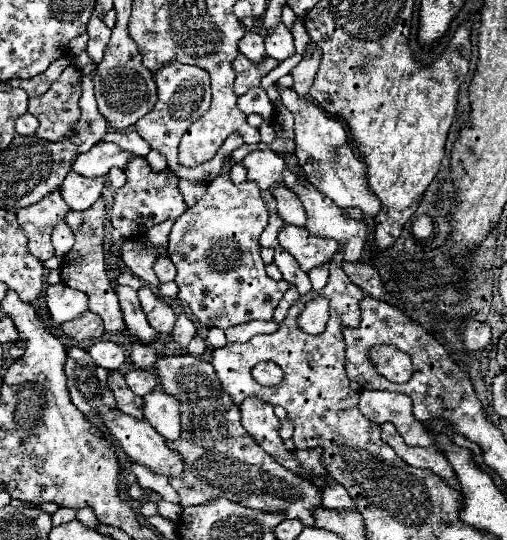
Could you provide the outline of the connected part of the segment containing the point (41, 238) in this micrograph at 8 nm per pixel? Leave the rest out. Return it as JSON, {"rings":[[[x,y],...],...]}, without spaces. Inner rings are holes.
{"rings":[[[55,190],[51,196],[45,196],[35,206],[21,208],[17,212],[17,222],[29,238],[29,252],[33,252],[33,256],[39,260],[55,256],[55,250],[51,246],[51,230],[65,218],[67,212],[69,206],[63,202],[59,190]]]}

